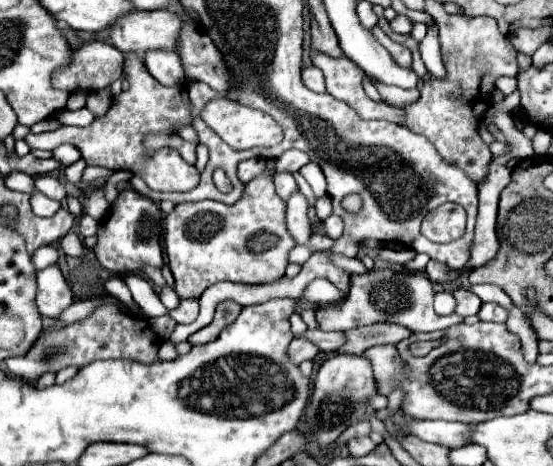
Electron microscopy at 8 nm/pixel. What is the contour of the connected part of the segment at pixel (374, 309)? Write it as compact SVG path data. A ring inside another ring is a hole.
M375 269L363 275L351 275L351 289L343 303L327 309L317 309L319 329L323 331L349 331L361 325L371 325L379 321L389 321L419 331L439 331L451 325L463 323L461 315L441 317L433 311L433 285L421 273L395 273L391 269Z

